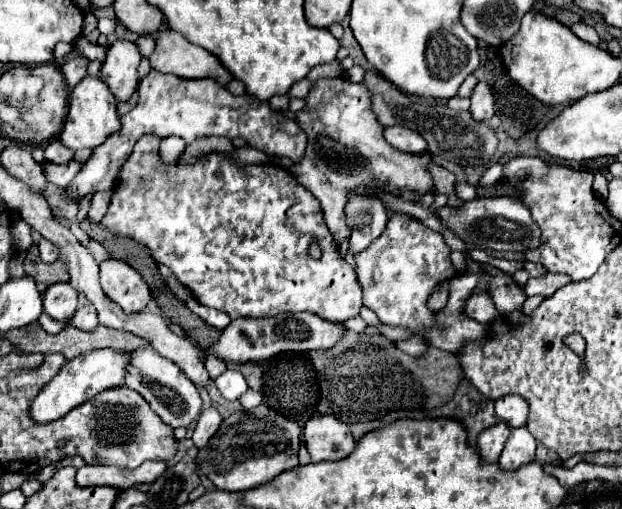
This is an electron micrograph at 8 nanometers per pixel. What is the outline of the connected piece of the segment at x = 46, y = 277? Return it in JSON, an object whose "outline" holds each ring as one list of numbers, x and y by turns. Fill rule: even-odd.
{"outline":[[32,245,28,249,28,253,26,253,24,273,28,273,36,281,36,287,40,289,40,293,44,293,54,283,70,279,68,273,66,273,66,269,64,269,64,265,60,261,54,261,50,265,42,263,40,257,38,257,38,247,36,245]]}

